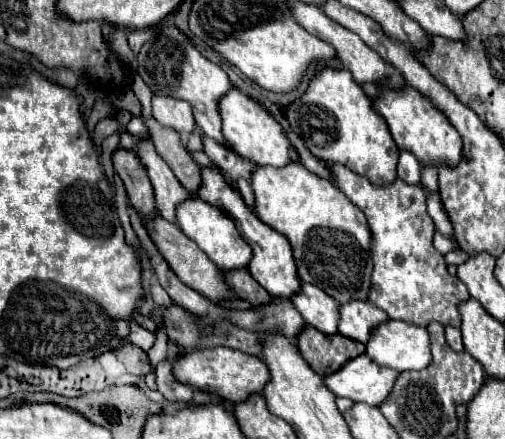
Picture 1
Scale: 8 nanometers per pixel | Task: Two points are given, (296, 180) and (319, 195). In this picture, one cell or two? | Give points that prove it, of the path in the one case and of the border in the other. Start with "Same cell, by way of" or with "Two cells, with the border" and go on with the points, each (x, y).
Same cell, by way of (307, 178)

